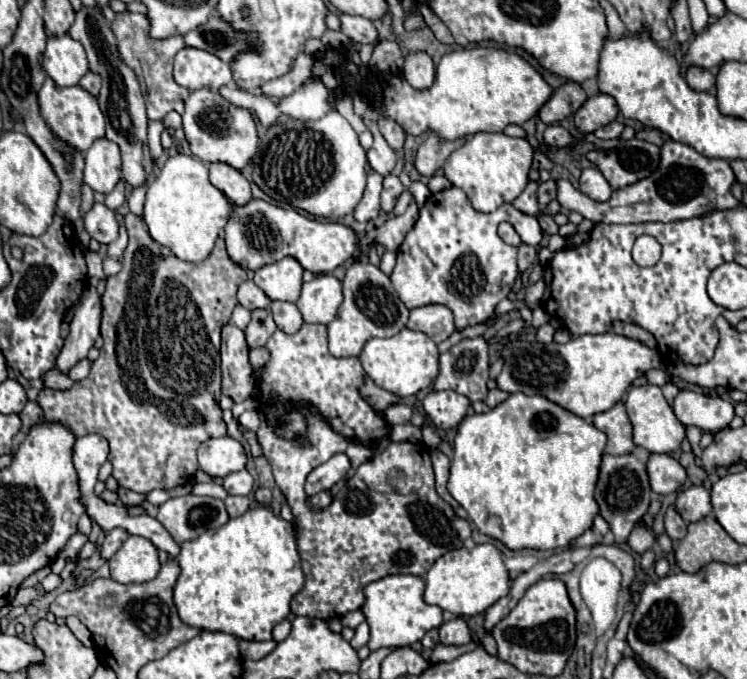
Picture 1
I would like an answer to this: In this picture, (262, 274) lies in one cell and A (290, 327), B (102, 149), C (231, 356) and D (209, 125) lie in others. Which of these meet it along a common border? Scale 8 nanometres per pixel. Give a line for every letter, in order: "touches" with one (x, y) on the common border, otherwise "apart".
A: touches (284, 301)
B: apart
C: apart
D: apart

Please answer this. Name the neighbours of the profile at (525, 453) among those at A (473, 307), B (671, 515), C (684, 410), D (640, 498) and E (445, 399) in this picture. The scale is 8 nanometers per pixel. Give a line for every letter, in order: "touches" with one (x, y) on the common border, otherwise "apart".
A: apart
B: apart
C: apart
D: touches (596, 484)
E: touches (462, 419)

